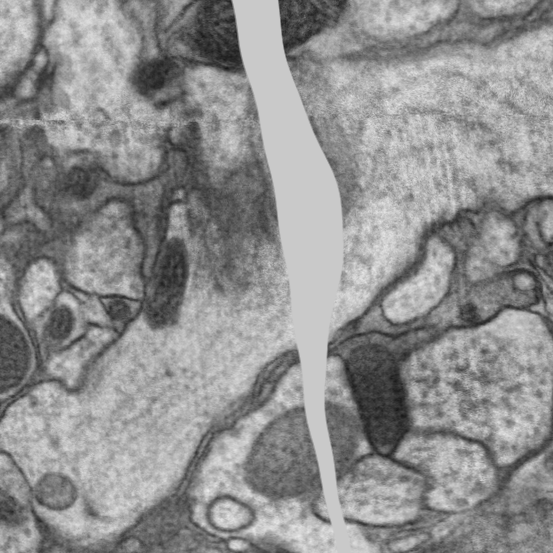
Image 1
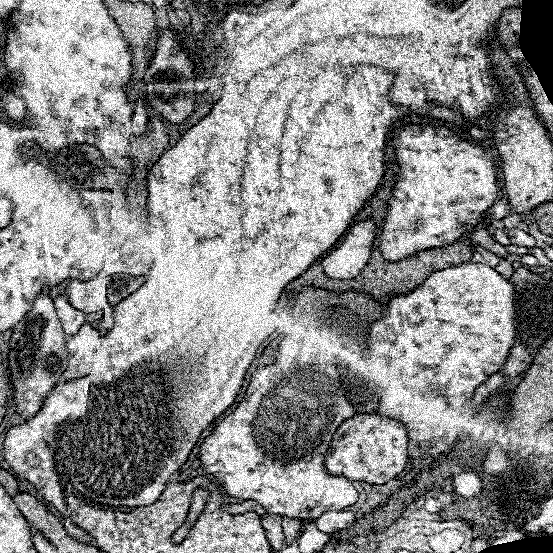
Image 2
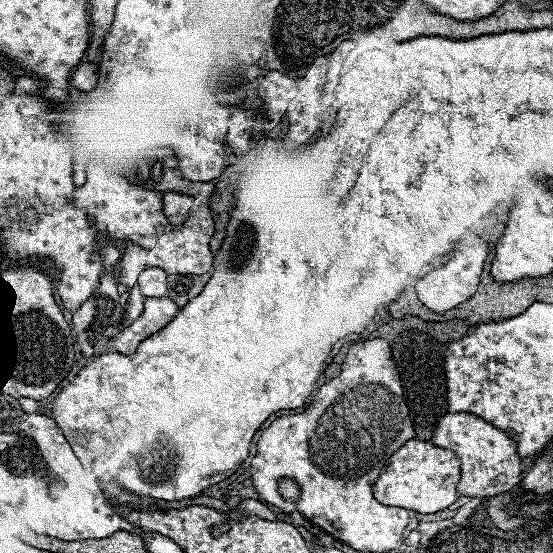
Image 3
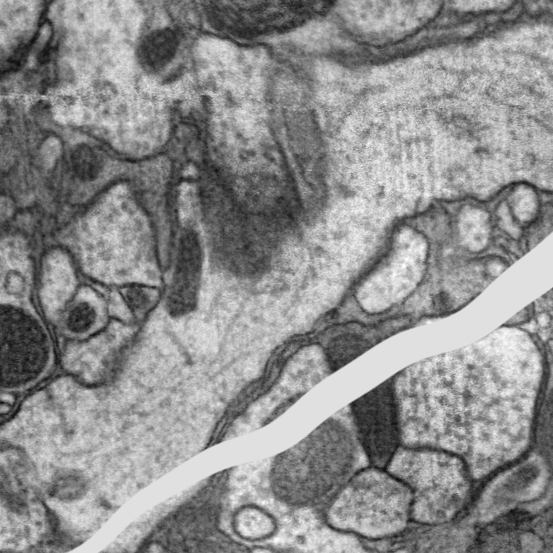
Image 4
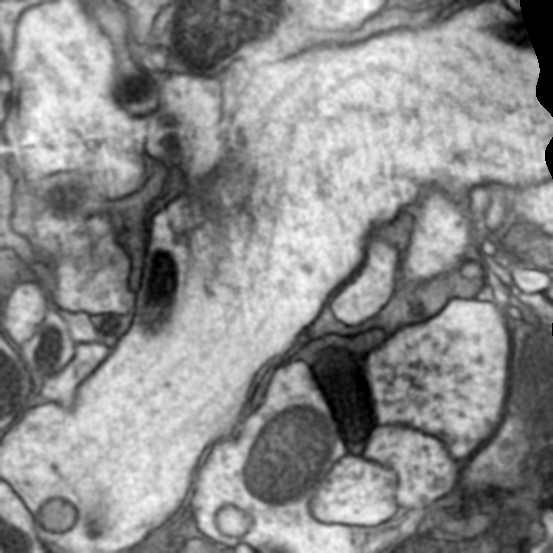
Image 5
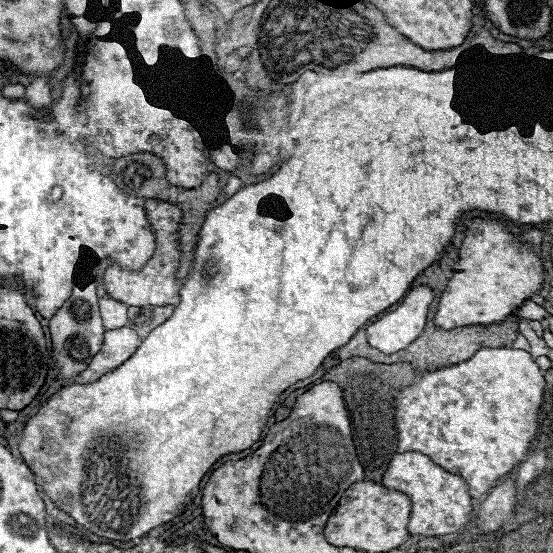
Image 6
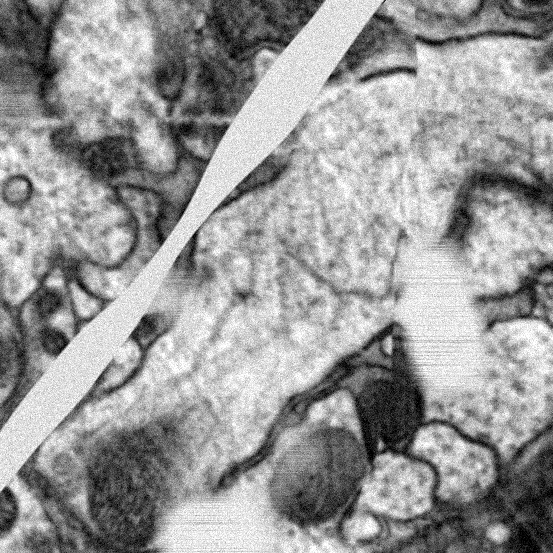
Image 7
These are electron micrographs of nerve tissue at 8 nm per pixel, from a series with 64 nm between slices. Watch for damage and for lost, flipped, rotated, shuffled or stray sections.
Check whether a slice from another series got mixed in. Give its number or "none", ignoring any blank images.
none

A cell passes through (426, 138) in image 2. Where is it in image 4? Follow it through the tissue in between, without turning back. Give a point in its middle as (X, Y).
(472, 231)

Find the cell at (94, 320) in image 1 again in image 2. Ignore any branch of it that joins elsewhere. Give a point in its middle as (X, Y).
(72, 320)

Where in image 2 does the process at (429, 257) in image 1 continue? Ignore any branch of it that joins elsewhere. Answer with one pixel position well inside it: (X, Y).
(352, 257)

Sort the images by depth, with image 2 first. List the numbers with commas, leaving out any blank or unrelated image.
2, 7, 6, 3, 5, 1, 4

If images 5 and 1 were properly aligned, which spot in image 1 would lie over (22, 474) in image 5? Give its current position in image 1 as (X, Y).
(23, 447)

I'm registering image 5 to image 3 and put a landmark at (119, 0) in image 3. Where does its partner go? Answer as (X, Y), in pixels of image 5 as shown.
(20, 26)

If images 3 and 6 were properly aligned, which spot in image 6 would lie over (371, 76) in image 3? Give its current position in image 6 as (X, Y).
(334, 109)

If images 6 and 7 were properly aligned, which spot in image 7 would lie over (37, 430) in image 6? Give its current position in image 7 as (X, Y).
(50, 450)

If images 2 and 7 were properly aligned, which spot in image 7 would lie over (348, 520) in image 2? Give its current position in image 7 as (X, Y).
(367, 550)

